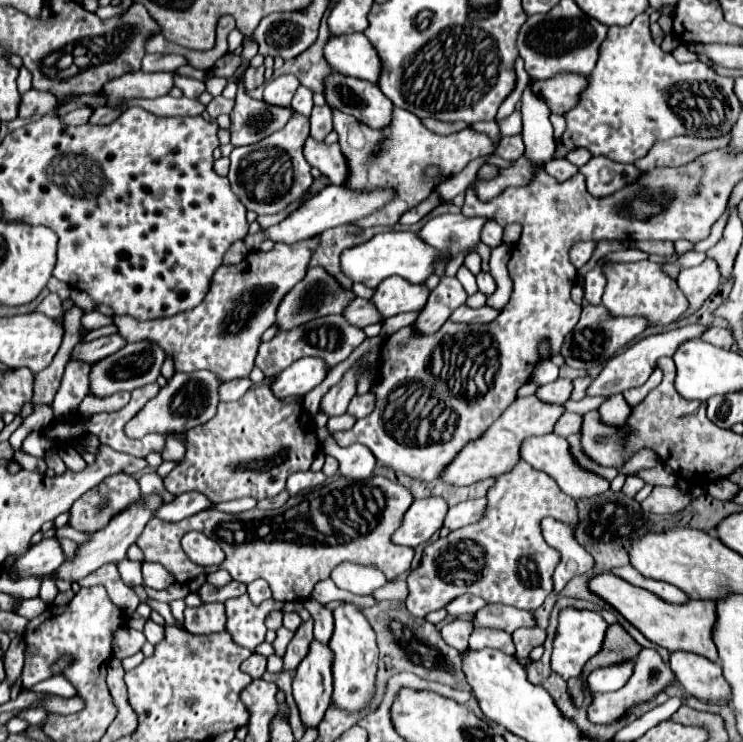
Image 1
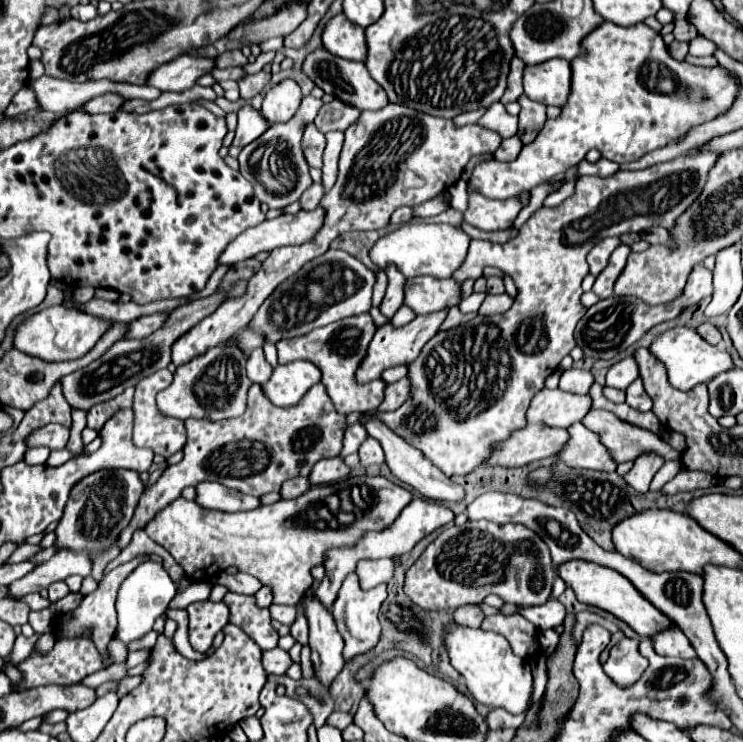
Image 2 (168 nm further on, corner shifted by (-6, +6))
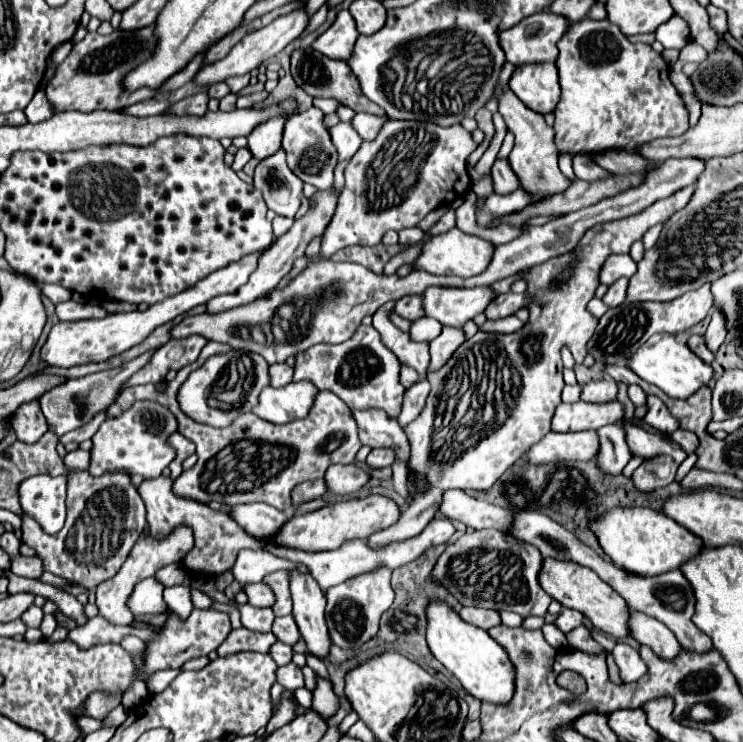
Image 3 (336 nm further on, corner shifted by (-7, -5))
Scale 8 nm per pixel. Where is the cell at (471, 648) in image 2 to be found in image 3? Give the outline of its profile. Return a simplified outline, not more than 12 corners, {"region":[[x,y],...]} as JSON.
{"region":[[428,602],[430,652],[478,700],[512,698],[514,668],[486,630]]}

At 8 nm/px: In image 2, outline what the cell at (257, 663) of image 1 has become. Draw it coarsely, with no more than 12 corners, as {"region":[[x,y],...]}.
{"region":[[263,651],[265,673],[283,675],[291,665],[287,651]]}

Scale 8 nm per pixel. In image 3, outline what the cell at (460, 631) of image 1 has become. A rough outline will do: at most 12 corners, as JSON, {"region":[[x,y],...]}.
{"region":[[464,606],[460,616],[484,630],[498,626],[500,614],[486,608]]}

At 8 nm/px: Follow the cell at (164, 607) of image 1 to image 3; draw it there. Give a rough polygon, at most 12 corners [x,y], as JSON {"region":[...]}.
{"region":[[232,630],[218,656],[254,651],[268,654],[272,631]]}

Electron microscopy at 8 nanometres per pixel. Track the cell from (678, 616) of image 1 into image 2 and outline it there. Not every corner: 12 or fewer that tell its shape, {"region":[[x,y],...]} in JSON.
{"region":[[575,559],[557,573],[581,603],[641,637],[675,623],[611,567]]}

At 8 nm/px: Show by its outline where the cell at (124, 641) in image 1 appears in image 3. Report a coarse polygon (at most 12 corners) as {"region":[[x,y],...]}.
{"region":[[142,580],[128,600],[132,614],[164,614],[164,586]]}

